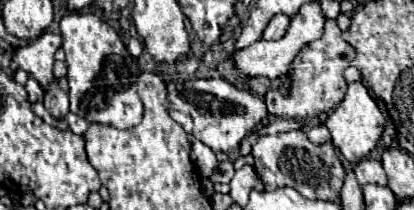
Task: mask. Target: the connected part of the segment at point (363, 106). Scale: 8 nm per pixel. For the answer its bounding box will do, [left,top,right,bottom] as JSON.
[326,82,384,164]

